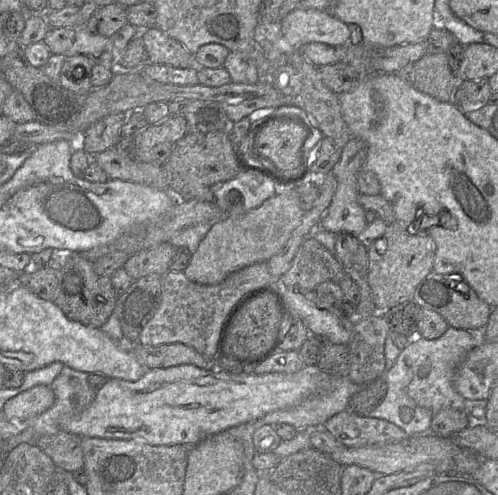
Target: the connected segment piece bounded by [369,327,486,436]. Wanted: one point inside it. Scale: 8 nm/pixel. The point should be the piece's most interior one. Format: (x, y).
(411, 402)

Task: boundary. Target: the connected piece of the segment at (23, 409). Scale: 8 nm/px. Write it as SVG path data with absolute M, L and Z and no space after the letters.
M38 385L9 399L2 412L10 419L29 419L46 412L54 402L55 396L50 386Z

